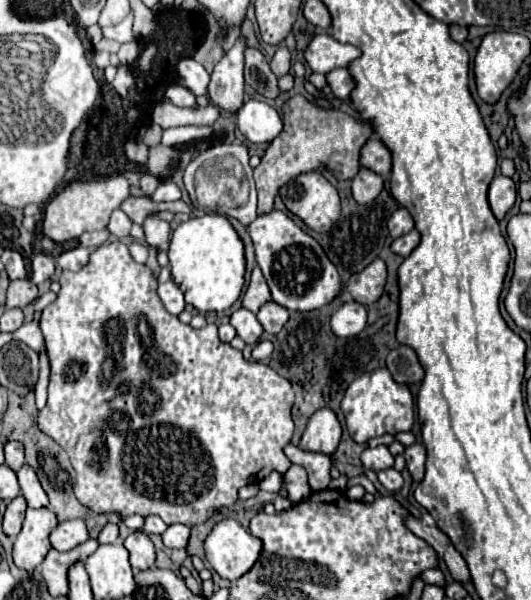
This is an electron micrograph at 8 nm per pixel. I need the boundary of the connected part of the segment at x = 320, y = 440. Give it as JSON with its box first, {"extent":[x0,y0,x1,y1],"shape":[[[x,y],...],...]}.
{"extent":[299,409,341,455],"shape":[[[319,409],[307,423],[299,447],[311,453],[333,455],[341,441],[341,425],[331,409]]]}

